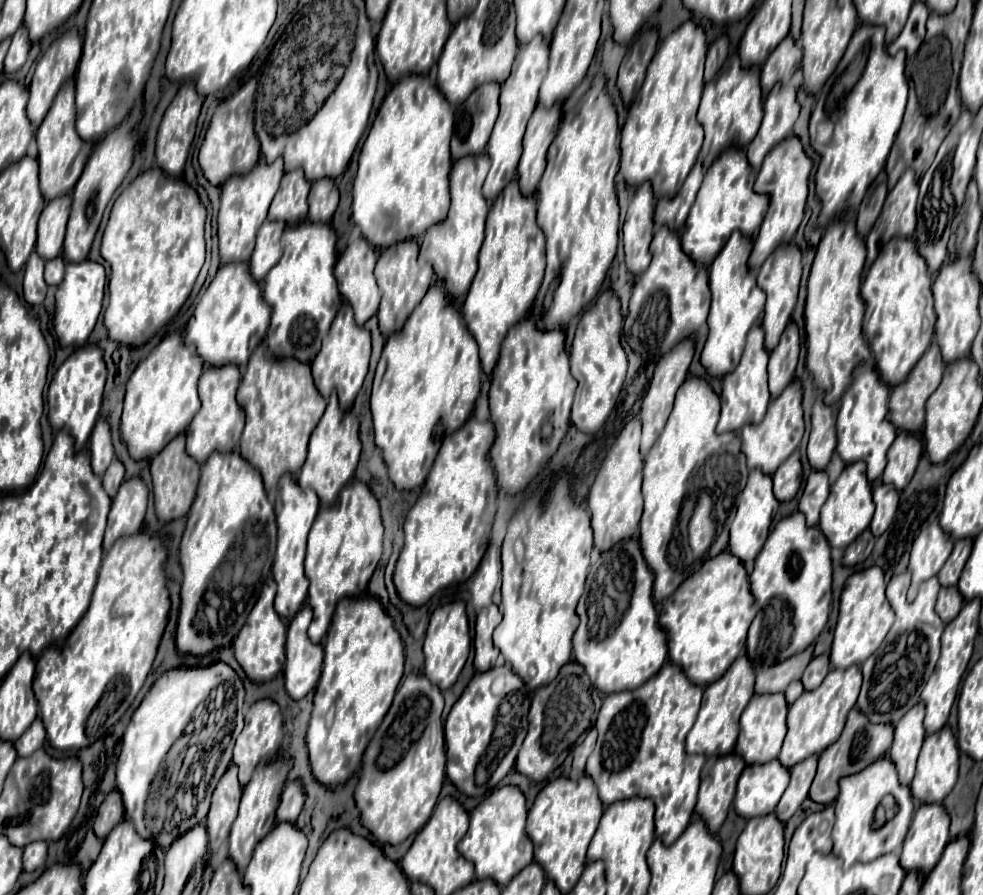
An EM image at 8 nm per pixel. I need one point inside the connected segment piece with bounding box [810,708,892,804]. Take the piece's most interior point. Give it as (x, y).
(861, 742)

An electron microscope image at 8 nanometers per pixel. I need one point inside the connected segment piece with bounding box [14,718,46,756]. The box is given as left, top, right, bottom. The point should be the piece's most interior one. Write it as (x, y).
(31, 740)

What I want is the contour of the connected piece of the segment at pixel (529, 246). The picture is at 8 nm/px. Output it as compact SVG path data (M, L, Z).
M512 180L492 202L486 218L486 236L478 256L478 272L462 304L462 316L478 342L480 360L486 374L496 366L500 344L506 332L522 320L540 288L544 256L544 232L536 224L536 198L524 196L518 180Z

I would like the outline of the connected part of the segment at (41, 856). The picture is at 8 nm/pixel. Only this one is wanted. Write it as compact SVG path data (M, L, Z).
M36 840L36 842L30 842L26 848L24 848L24 870L28 872L34 872L36 868L40 868L46 860L46 842L42 840Z

